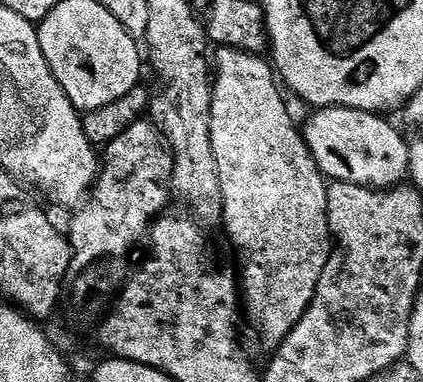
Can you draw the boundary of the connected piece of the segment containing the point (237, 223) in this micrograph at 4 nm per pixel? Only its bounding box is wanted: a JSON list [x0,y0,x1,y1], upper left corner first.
[211,47,333,350]

